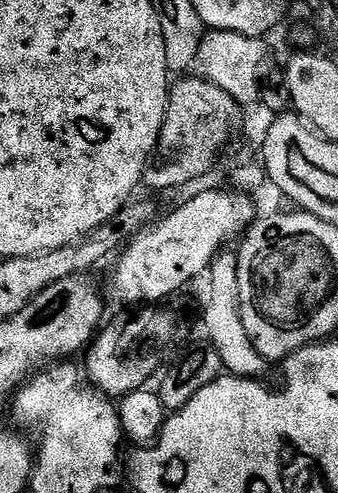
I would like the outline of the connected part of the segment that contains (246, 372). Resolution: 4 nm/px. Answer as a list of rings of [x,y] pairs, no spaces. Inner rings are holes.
[[[221,252],[211,262],[205,277],[202,279],[203,287],[199,290],[199,318],[203,321],[203,330],[208,342],[217,349],[221,356],[224,369],[236,378],[258,379],[265,366],[266,359],[260,357],[245,332],[245,324],[241,324],[239,315],[239,301],[237,300],[237,264],[238,253]]]

